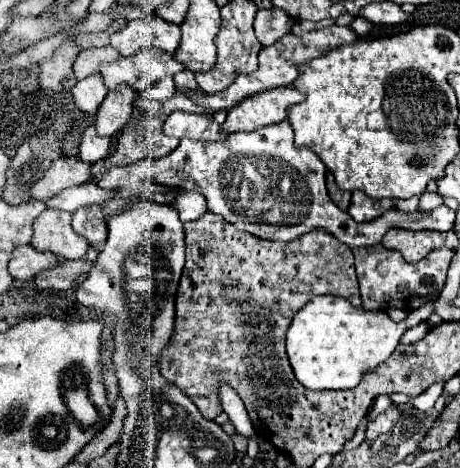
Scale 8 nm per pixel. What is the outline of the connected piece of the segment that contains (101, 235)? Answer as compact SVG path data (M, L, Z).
M101 205L81 207L73 215L73 229L83 235L93 247L103 247L107 239L107 219Z

